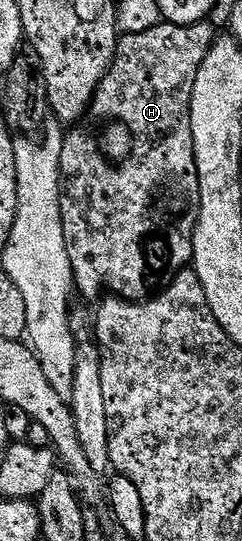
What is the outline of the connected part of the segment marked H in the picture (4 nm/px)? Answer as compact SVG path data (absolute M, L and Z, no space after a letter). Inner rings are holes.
M161 22L144 32L120 35L115 60L91 99L90 115L127 125L132 137L151 151L144 160L113 166L106 156L97 154L96 141L94 144L85 133L71 130L63 137L59 201L65 246L75 275L75 288L91 300L98 301L104 294L121 296L124 300L149 300L158 296L164 285L191 264L193 234L197 230L201 202L197 162L193 155L191 99L197 70L201 70L201 62L205 62L205 54L213 43L212 37L203 36L203 27L202 23Z

